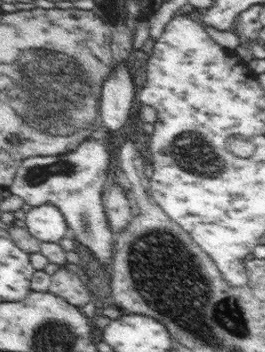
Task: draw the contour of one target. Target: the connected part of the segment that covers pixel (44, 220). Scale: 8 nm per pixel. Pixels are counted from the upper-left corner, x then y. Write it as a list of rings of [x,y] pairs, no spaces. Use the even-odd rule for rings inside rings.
[[[51,204],[32,207],[25,213],[26,229],[39,242],[56,242],[70,235],[63,213]]]

